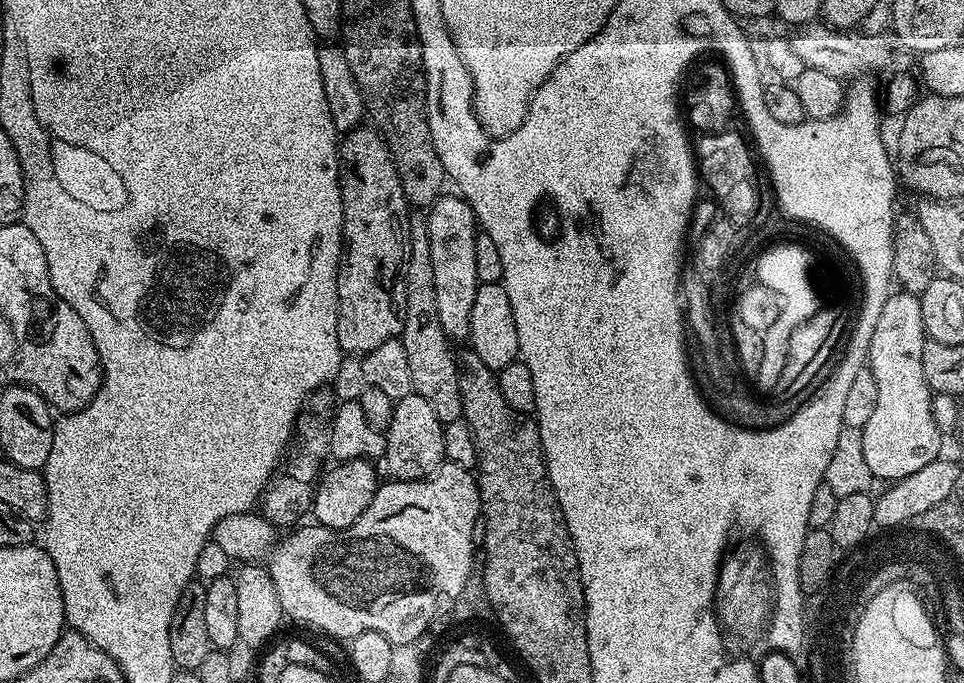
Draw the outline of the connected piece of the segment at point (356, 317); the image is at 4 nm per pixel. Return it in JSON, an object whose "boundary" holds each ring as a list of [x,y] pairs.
{"boundary":[[[361,126],[355,132],[347,133],[339,141],[340,150],[340,193],[342,194],[342,214],[344,215],[344,242],[340,257],[340,273],[336,276],[336,289],[338,290],[338,342],[340,350],[345,354],[363,354],[382,346],[382,342],[397,339],[404,331],[404,315],[406,314],[406,282],[404,270],[408,267],[408,214],[410,205],[404,197],[402,182],[398,178],[398,170],[392,161],[392,155],[388,149],[388,143],[383,136],[372,126]]]}

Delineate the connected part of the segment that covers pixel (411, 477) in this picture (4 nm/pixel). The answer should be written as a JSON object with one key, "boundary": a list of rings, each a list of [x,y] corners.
{"boundary":[[[413,392],[395,401],[392,420],[384,434],[383,458],[392,480],[418,481],[438,472],[445,461],[443,424],[430,402]]]}

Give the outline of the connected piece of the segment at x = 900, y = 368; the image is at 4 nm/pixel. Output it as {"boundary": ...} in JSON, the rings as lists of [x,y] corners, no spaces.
{"boundary":[[[893,291],[878,314],[874,338],[870,338],[867,367],[878,382],[878,402],[862,434],[862,451],[877,481],[895,482],[934,462],[941,455],[942,434],[934,426],[933,391],[922,374],[922,346],[926,339],[920,296]]]}

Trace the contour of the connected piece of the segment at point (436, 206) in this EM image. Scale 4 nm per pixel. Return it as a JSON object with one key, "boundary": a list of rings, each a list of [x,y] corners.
{"boundary":[[[441,194],[427,209],[428,237],[430,238],[430,262],[434,266],[434,294],[438,302],[438,322],[442,322],[442,330],[448,335],[449,341],[467,341],[470,334],[470,309],[474,307],[474,294],[480,285],[478,278],[478,262],[474,262],[478,225],[472,207],[459,194]]]}

